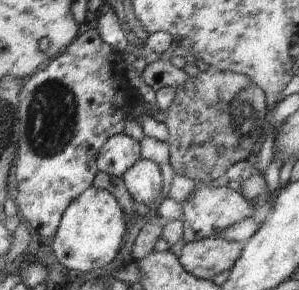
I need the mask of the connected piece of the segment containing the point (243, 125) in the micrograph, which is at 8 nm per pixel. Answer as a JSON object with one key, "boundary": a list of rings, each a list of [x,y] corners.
{"boundary":[[[210,70],[200,71],[195,77],[188,77],[188,80],[182,85],[175,89],[175,97],[173,98],[172,104],[167,108],[168,116],[164,124],[169,128],[169,139],[167,145],[169,146],[169,164],[172,170],[181,177],[188,177],[189,179],[196,179],[202,183],[216,182],[216,180],[222,178],[226,171],[234,164],[244,159],[247,159],[252,153],[256,152],[262,143],[265,141],[265,134],[268,132],[269,120],[267,115],[271,109],[268,108],[265,102],[264,91],[256,86],[246,75],[240,73],[226,72],[213,72]]]}

